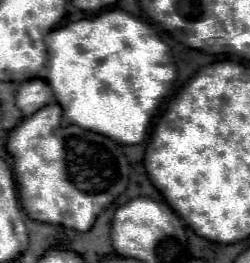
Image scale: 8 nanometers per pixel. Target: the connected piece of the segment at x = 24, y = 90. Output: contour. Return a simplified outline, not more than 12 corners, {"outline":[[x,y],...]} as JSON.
{"outline":[[38,77],[22,81],[16,107],[24,117],[54,101],[50,85]]}

